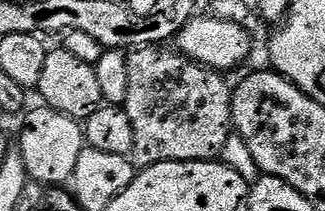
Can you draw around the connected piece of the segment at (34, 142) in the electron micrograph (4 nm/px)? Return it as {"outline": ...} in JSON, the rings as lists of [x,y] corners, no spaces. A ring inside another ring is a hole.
{"outline":[[[37,105],[33,110],[30,108],[24,119],[17,149],[24,159],[30,180],[50,186],[66,184],[72,178],[79,153],[85,146],[80,122],[44,105]]]}

